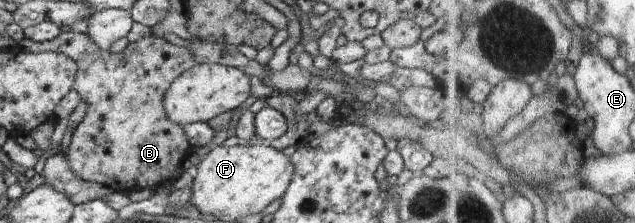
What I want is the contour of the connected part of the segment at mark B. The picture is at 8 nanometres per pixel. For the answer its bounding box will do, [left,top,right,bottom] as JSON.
[20,28,195,193]

